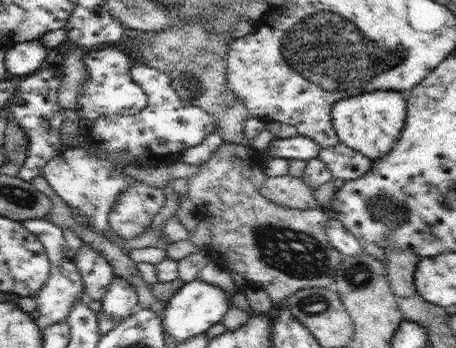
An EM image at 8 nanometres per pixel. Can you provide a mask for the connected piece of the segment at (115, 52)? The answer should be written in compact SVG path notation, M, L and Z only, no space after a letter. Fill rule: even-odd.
M116 45L89 50L85 57L90 79L81 87L81 95L79 95L81 117L93 123L99 116L114 116L115 114L130 116L138 114L145 108L148 97L145 91L131 80L130 67L135 62L129 53Z

